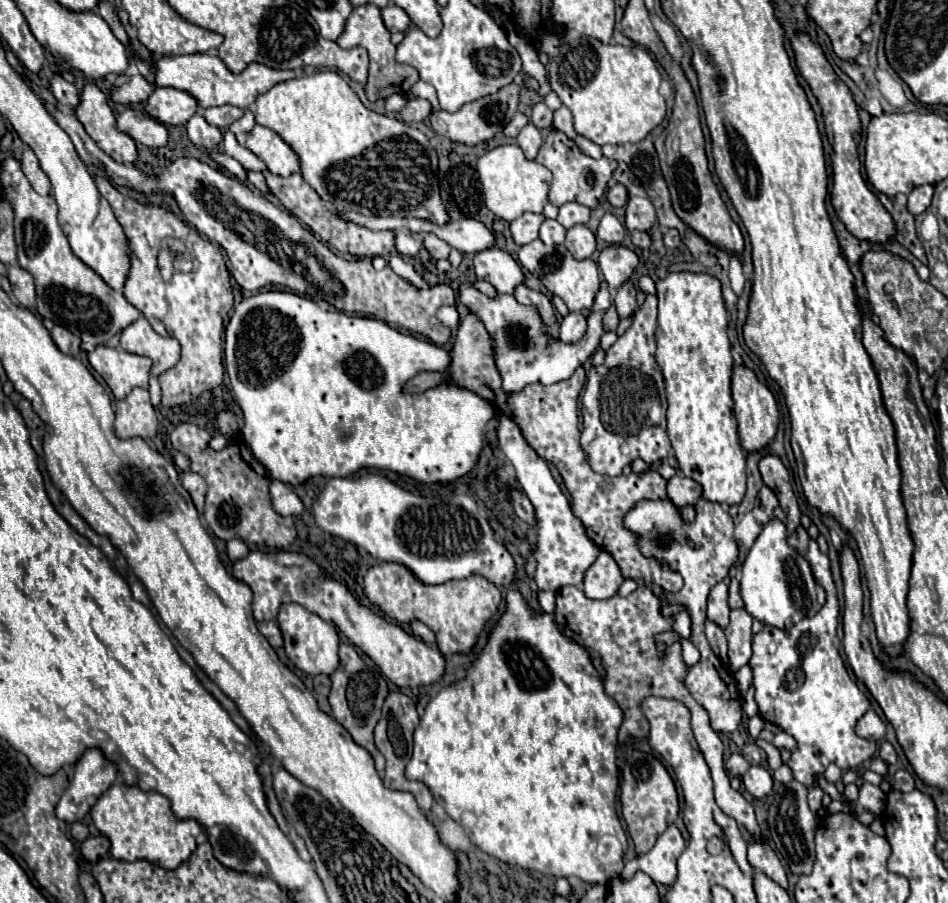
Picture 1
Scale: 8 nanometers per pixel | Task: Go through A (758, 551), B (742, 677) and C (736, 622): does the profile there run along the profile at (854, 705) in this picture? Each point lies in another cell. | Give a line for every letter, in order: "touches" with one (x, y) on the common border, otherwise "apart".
A: touches (819, 608)
B: touches (752, 672)
C: touches (751, 649)

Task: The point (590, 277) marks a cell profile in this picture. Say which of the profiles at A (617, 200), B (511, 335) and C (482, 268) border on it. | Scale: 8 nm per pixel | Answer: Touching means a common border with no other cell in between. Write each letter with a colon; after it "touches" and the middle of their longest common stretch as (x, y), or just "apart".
A: apart
B: touches (595, 293)
C: touches (519, 264)

